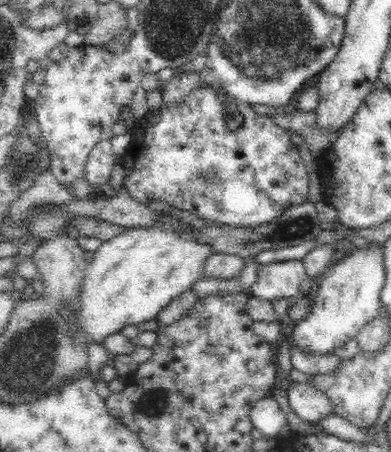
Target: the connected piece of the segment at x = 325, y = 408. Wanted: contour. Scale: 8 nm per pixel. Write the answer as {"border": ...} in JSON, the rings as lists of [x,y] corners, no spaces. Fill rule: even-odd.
{"border":[[[286,382],[285,391],[288,396],[288,406],[304,422],[315,423],[325,414],[333,413],[326,396],[310,386],[310,383]]]}

